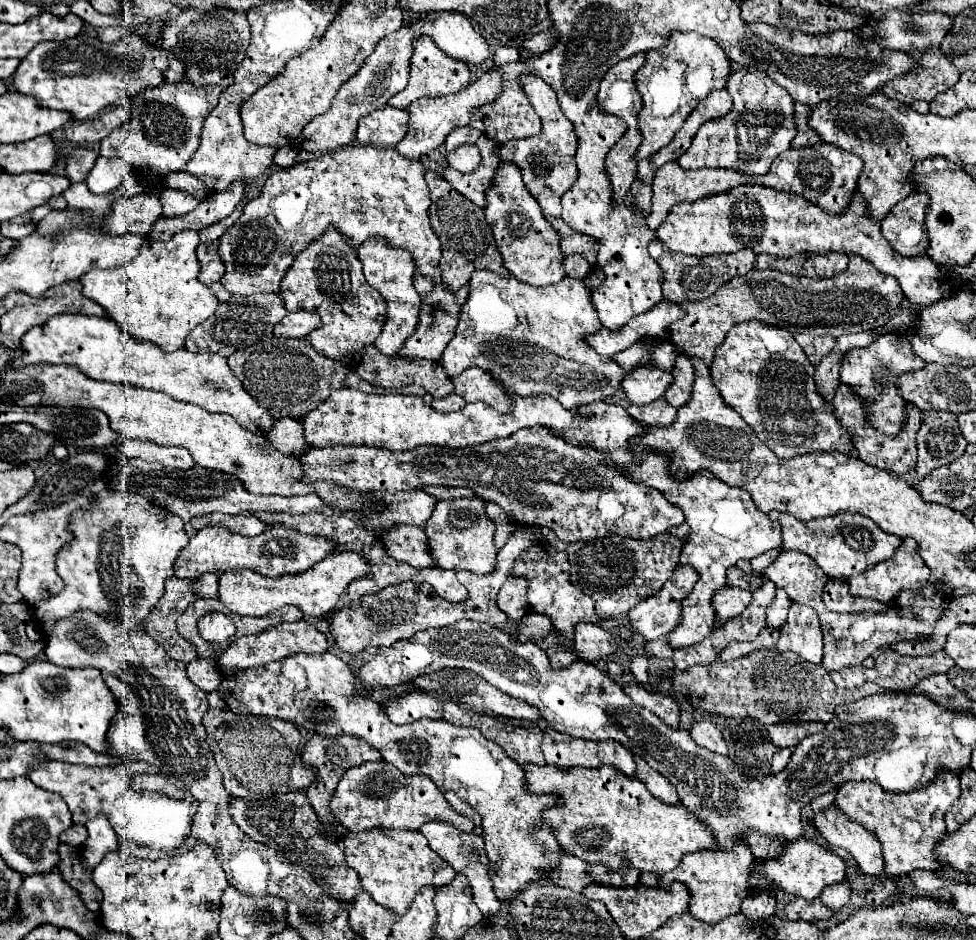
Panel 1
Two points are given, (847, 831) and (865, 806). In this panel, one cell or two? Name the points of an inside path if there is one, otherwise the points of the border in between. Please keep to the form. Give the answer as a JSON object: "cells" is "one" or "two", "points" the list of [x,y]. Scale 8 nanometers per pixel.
{"cells":"two","points":[[834,805],[845,816],[851,818],[852,821],[858,822],[858,825],[864,826],[865,830],[868,830],[877,837],[882,848],[883,875]]}

